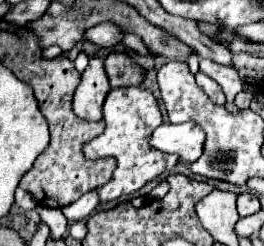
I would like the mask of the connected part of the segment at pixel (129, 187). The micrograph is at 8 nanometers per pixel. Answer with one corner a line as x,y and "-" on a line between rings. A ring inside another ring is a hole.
140,86
110,90
106,96
106,102
104,102
104,122
106,122
104,134
94,138
84,148
86,158
94,160
94,158
104,158
104,156
114,156
118,160
112,180
108,184
104,184
102,188
98,188
100,202
118,200
122,194
124,196
132,194
132,192
140,190
144,184
148,184
152,178
160,176
162,172
170,172
176,166
178,156
164,154
150,146
152,132
162,124
162,114
160,114
158,102
150,90
140,88

